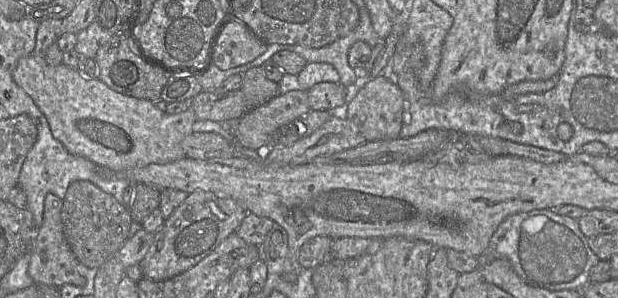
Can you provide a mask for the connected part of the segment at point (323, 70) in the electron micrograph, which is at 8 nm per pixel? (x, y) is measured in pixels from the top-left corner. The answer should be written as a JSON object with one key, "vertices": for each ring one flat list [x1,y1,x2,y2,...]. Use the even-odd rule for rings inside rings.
{"vertices":[[307,63,297,76,287,76,279,82,280,93,291,90,308,91,322,82,339,83,337,70,329,63]]}

